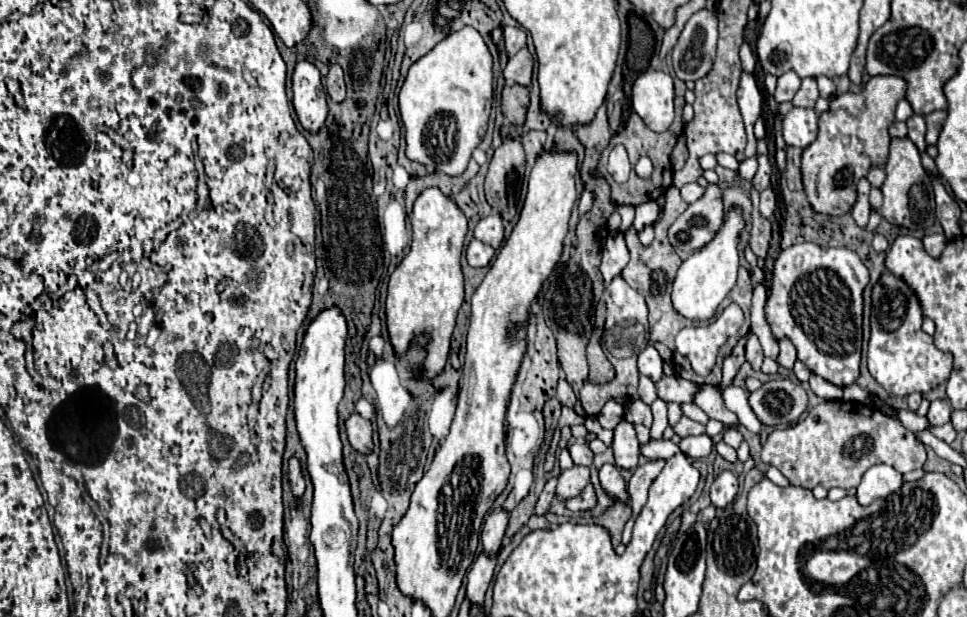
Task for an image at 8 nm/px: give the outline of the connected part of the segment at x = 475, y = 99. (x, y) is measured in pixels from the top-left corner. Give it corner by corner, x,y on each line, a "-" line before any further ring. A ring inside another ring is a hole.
466,26
446,36
446,40
440,40
428,54
416,60
408,70
408,76
400,90
400,116
406,128
406,144
408,144
406,156
414,162
424,164
428,172
440,170
446,172
448,176
460,176
468,166
472,150
480,144
480,140
486,134
490,108
492,108
492,54
484,38
478,34
478,30

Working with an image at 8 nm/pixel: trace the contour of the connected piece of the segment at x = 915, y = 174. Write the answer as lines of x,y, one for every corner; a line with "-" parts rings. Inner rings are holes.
894,138
890,142
890,156
886,162
886,180
882,184
884,204
880,208
882,216
896,226
908,230
926,230
934,226
934,190
930,178
920,162
920,152
910,138

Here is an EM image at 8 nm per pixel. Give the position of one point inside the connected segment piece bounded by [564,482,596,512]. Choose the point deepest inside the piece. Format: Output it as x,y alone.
587,500

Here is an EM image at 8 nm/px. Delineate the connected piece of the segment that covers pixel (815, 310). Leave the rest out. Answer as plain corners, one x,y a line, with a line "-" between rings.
796,244
782,250
772,270
772,294
766,304
766,320
774,336
778,340
784,336
790,338
798,350
798,360
802,360
814,374
840,388
854,384
858,378
862,344
862,290
868,280
868,268
854,250
822,248
814,244

